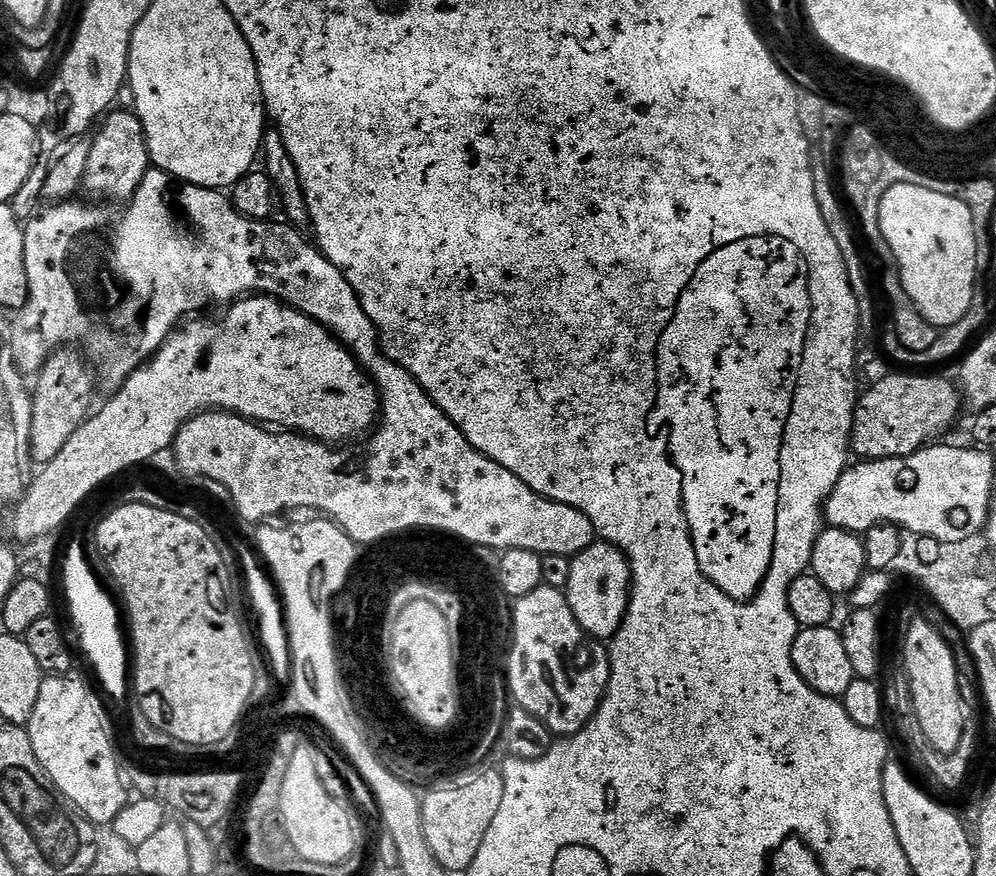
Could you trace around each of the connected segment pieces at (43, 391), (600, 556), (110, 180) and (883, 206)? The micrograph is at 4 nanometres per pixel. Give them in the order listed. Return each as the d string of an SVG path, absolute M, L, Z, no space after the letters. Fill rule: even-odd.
M57 350L44 361L44 367L38 373L40 381L34 384L32 393L33 426L29 440L30 453L32 452L33 458L37 460L37 465L43 466L58 458L58 454L62 454L62 446L70 442L70 438L84 425L84 421L93 411L94 386L91 378L84 376L88 370L83 359L85 360L85 357L79 351Z
M593 542L586 550L571 557L571 561L570 582L568 587L563 589L570 610L574 614L574 618L578 618L578 626L582 626L585 636L601 642L611 641L622 626L624 615L628 609L628 599L632 597L632 567L628 565L628 559L620 549L615 548L613 544L603 542Z
M112 110L103 117L96 140L91 141L92 149L86 158L86 174L84 175L83 191L93 192L93 197L104 202L131 201L132 195L138 190L142 178L148 173L150 157L148 143L144 137L144 127L135 111L116 112Z
M895 184L886 190L880 203L880 229L884 235L886 248L892 251L895 267L900 270L900 277L906 286L906 294L918 306L925 321L936 328L948 328L966 310L970 310L974 294L978 290L976 275L978 269L978 246L976 245L976 231L974 218L966 206L958 198L950 198L950 194L938 194L938 190L926 190L926 186L913 184Z

